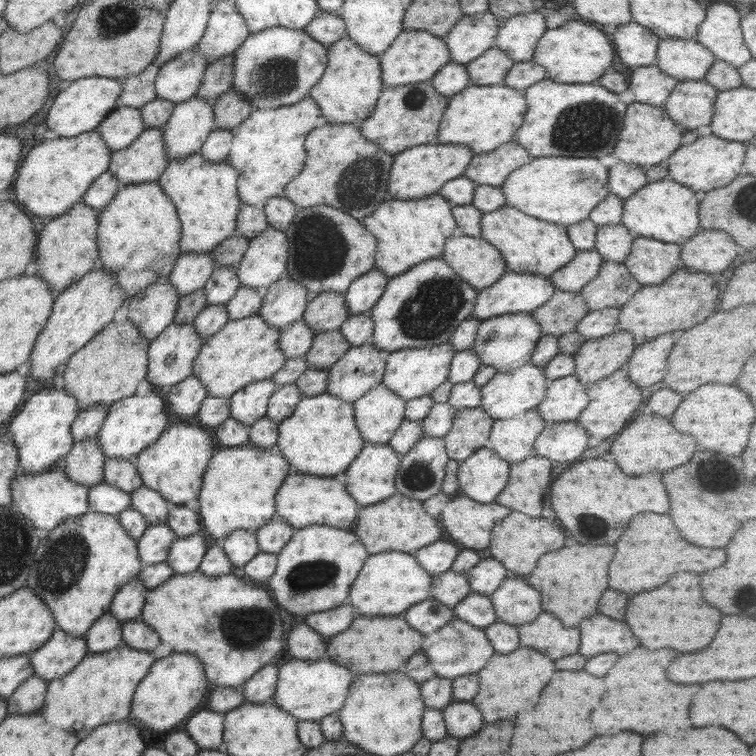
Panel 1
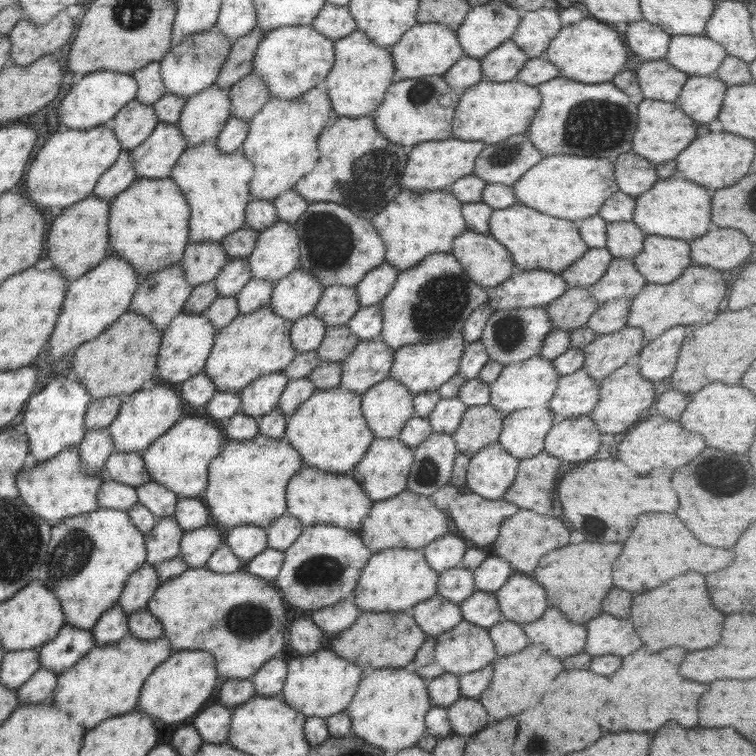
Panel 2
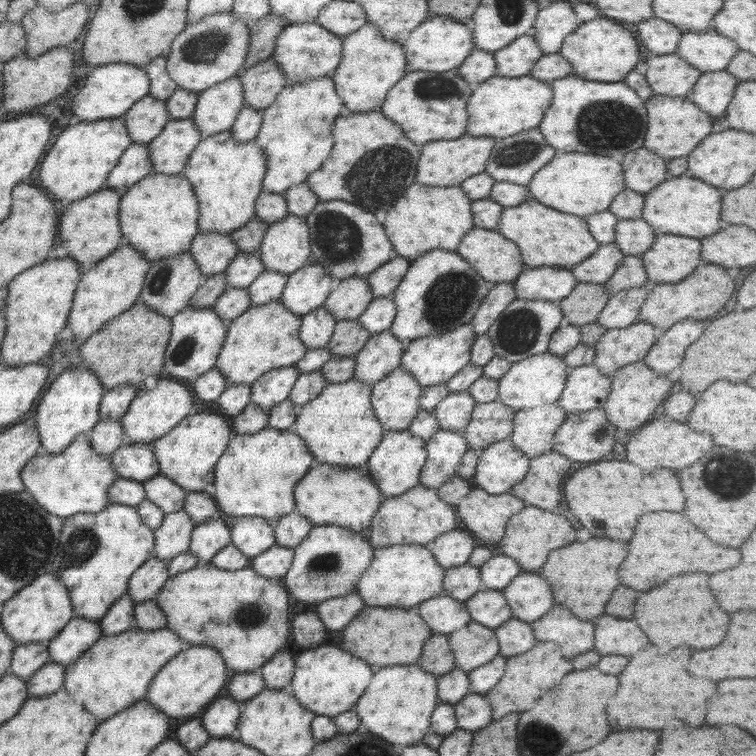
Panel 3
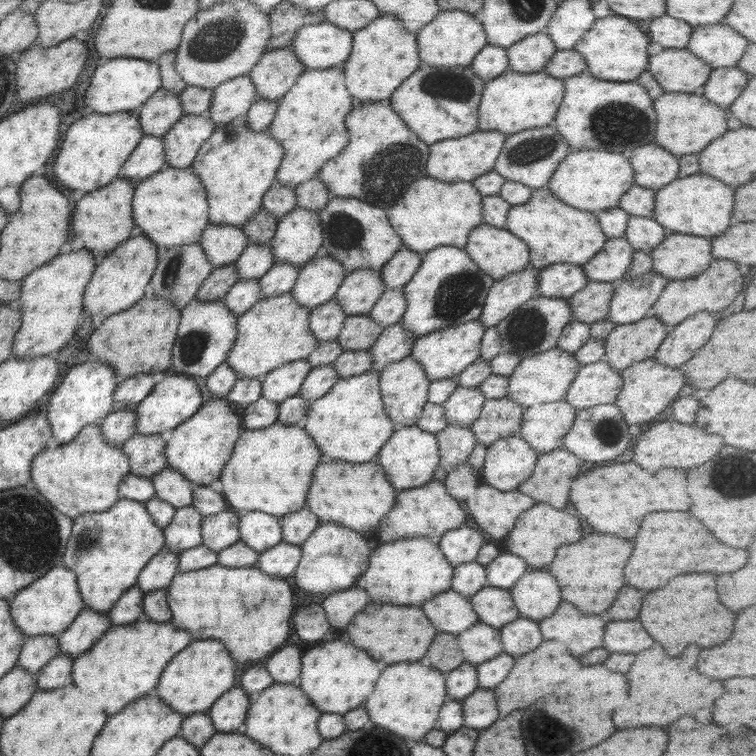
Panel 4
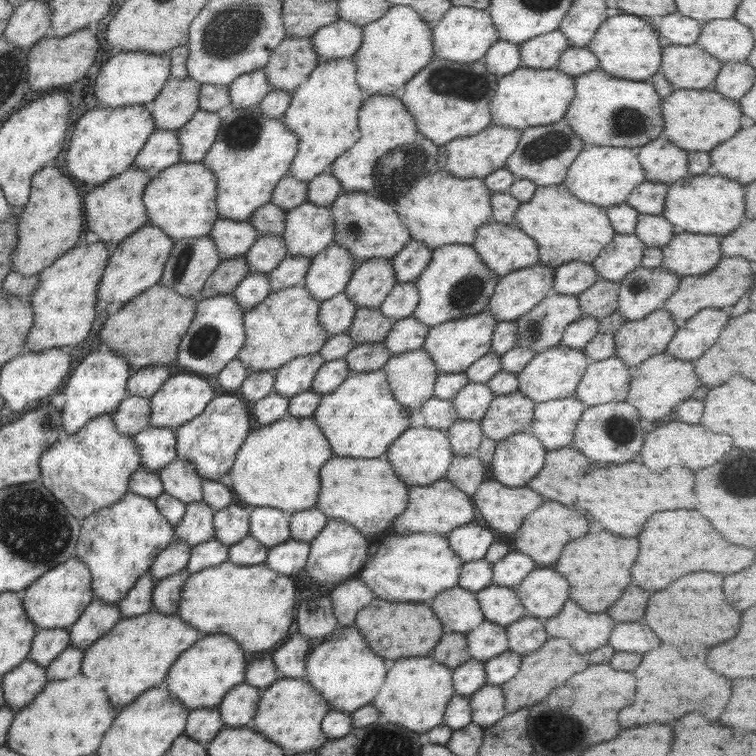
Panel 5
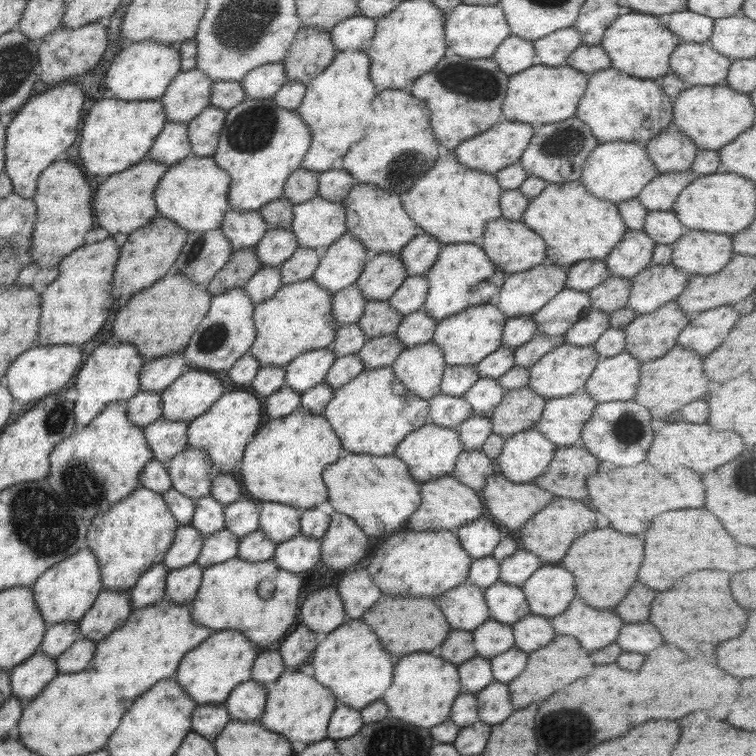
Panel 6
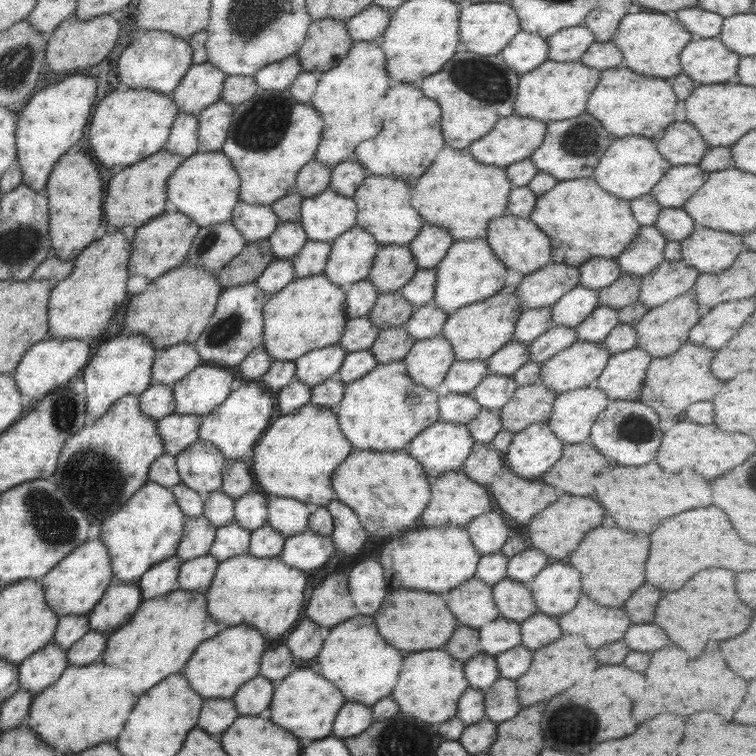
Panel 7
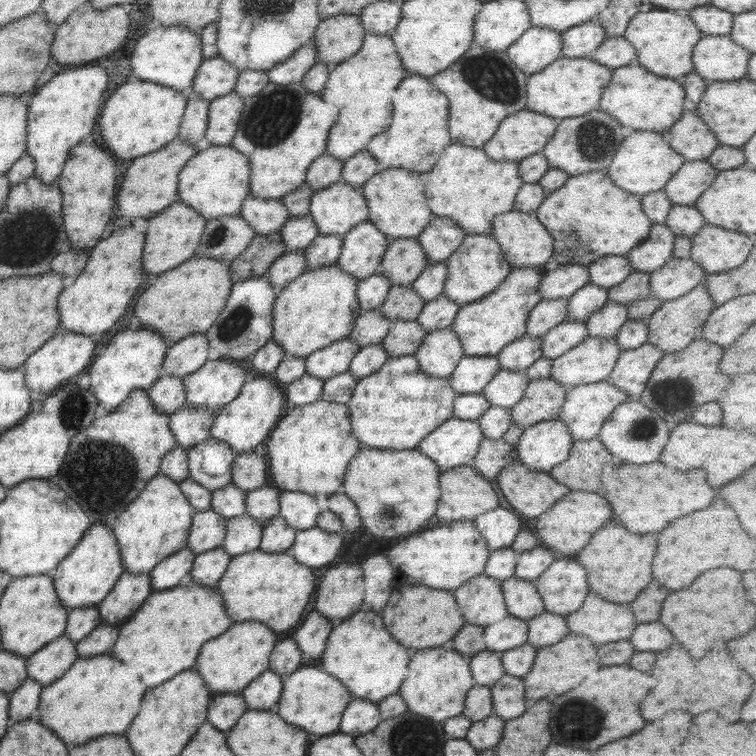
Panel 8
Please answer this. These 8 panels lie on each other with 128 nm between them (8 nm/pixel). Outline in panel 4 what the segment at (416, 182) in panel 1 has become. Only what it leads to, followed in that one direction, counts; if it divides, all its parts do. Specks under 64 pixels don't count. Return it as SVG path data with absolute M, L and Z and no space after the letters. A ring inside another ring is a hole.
M475 131L460 138L434 142L428 145L429 156L425 163L425 177L439 182L469 182L489 173L494 167L497 155L503 148L506 134L497 131Z

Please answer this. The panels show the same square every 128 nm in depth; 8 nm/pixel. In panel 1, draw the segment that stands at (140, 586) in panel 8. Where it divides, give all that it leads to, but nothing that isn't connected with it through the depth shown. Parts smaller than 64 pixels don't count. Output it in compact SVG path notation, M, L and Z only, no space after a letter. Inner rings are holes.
M55 629L37 650L29 654L33 675L47 682L61 678L87 655L83 638Z

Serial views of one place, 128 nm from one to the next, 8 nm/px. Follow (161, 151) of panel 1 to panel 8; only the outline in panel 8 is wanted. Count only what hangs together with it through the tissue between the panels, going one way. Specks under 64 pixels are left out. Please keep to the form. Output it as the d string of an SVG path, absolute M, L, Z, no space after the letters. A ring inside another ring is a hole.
M233 91L214 98L209 103L203 145L227 146L236 133L244 99Z

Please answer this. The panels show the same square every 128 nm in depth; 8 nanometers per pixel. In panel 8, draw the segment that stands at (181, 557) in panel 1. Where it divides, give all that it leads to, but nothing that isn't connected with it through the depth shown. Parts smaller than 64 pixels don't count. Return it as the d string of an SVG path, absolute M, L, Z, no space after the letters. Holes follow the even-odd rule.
M259 487L246 492L243 515L251 516L262 526L277 515L279 495L282 492L275 487Z

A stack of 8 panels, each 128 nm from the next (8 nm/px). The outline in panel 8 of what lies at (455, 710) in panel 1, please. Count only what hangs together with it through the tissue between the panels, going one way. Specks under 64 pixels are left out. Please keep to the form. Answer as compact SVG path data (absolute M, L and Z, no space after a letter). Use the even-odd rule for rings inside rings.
M503 675L490 686L492 714L508 721L525 710L524 686L520 677Z

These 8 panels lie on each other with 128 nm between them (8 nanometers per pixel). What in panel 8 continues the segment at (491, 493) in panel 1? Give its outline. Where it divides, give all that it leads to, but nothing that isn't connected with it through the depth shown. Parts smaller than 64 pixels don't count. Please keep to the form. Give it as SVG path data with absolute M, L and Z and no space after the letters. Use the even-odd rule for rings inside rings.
M547 420L528 426L515 446L517 460L528 469L549 472L568 456L571 440L568 430L559 420Z

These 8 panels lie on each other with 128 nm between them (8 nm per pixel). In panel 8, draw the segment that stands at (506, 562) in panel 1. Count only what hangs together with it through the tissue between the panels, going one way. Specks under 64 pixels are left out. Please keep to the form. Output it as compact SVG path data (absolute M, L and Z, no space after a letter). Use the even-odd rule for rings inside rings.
M569 491L554 502L545 513L535 518L535 536L556 558L575 556L588 542L591 535L611 516L611 506L605 498L585 491Z

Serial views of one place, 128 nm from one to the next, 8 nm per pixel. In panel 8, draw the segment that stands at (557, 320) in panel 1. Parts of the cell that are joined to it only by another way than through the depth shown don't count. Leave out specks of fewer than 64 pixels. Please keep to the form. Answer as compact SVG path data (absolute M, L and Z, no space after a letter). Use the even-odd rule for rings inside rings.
M632 271L625 280L607 289L607 300L612 303L627 305L630 302L649 297L650 273Z

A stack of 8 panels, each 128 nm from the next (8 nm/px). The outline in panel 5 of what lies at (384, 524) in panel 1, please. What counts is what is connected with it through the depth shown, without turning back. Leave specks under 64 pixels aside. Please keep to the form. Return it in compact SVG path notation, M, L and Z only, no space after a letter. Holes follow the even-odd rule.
M444 478L429 483L427 486L410 486L407 492L408 505L403 513L395 517L395 520L391 523L393 532L397 535L425 533L447 536L450 530L472 522L473 515L476 513L468 494L454 487Z

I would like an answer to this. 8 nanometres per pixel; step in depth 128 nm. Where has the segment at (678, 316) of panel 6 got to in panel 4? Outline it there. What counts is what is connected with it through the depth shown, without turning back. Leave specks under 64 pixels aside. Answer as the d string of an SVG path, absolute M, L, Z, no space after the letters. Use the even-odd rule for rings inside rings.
M645 316L626 325L614 325L614 330L603 339L601 362L620 371L634 362L651 359L670 328L658 318Z

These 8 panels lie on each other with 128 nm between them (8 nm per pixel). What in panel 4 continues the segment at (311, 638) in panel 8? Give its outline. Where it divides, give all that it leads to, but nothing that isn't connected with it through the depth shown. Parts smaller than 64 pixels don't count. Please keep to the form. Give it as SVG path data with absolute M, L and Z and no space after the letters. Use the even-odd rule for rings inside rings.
M292 640L277 649L273 655L262 662L274 683L297 686L300 673L301 652L298 642Z

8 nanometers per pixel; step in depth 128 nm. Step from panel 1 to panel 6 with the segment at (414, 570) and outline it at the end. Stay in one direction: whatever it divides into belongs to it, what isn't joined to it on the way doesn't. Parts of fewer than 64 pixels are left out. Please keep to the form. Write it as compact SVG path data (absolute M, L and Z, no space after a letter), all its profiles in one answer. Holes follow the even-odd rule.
M401 529L392 534L380 544L365 568L381 592L433 599L466 580L472 559L461 548L454 531L413 532Z

